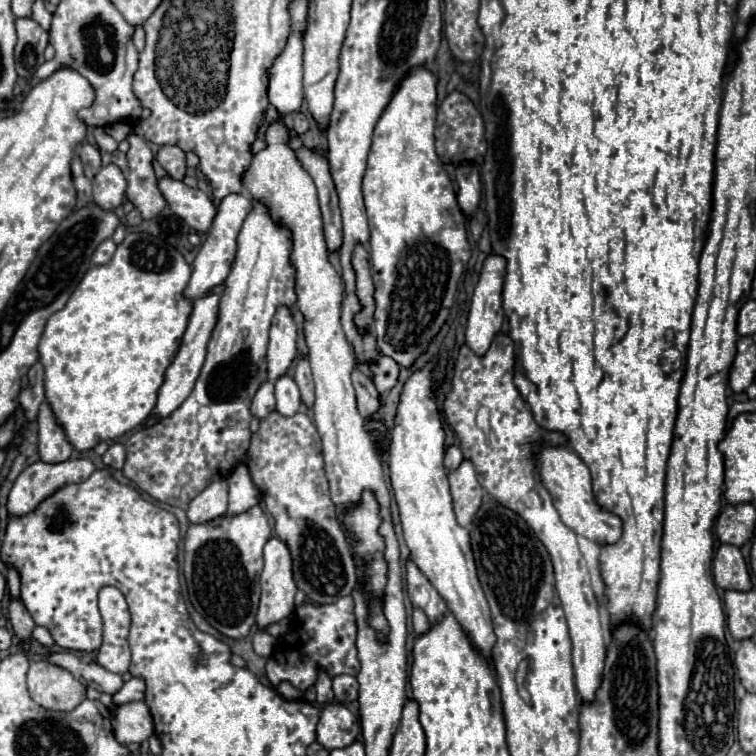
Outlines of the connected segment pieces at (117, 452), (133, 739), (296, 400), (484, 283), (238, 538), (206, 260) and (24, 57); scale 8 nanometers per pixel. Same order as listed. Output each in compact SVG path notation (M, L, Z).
M120 443L110 445L110 449L102 455L104 465L110 467L110 469L120 469L124 465L124 459L126 459L126 451L124 451L124 447Z
M144 701L120 705L112 719L112 727L114 727L116 741L124 745L142 743L144 739L154 735L154 723L150 717L150 709Z
M284 377L284 379L278 379L274 383L276 387L276 411L290 417L290 415L296 415L298 413L298 407L302 405L302 399L300 399L300 391L294 383L292 377Z
M490 255L484 263L480 281L474 289L474 297L472 297L472 305L470 305L470 315L468 315L468 327L466 327L466 345L476 353L476 355L484 355L484 351L488 351L492 339L496 337L496 333L502 329L504 323L504 313L502 313L502 283L504 283L504 269L506 269L506 261L504 257L498 255Z
M260 505L240 513L222 515L202 525L190 525L184 539L184 577L194 609L222 635L244 639L256 619L260 601L258 575L264 567L264 543L272 537Z
M228 195L220 207L218 207L218 213L214 217L214 223L212 223L212 229L202 245L202 249L198 251L194 263L192 263L192 277L182 293L184 299L188 301L196 301L208 293L212 293L214 287L222 285L222 281L228 277L228 271L232 269L232 261L234 261L234 255L236 255L236 237L240 233L240 227L246 219L246 215L250 213L250 207L252 207L252 201L246 199L244 195Z
M16 19L16 31L16 71L22 79L30 81L36 73L36 67L44 63L48 31L42 29L34 19Z

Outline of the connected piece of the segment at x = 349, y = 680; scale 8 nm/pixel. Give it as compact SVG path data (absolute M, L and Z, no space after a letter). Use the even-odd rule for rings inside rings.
M338 675L334 677L334 695L340 703L352 703L354 699L358 699L358 681L352 675Z

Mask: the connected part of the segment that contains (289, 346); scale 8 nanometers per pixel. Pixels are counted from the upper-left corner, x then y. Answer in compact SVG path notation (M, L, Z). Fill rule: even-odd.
M278 307L272 327L270 327L270 345L268 345L268 379L276 381L286 375L296 357L296 325L288 307Z

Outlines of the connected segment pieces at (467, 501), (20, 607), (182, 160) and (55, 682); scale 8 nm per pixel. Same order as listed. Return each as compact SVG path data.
M462 461L458 469L448 473L448 479L450 479L450 493L452 493L452 503L454 503L458 525L468 527L484 495L484 489L480 487L476 479L474 465L470 461Z
M12 599L8 611L10 611L10 613L8 613L8 619L10 619L12 627L14 627L14 633L16 633L22 641L30 639L30 635L32 635L32 617L28 615L28 609L24 607L22 599Z
M164 145L156 153L156 161L170 173L174 179L182 179L186 175L186 153L180 147Z
M46 659L30 661L28 691L40 707L52 711L72 711L86 699L86 687L70 671Z

